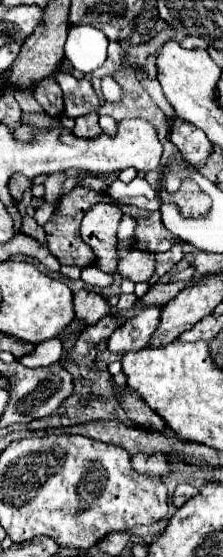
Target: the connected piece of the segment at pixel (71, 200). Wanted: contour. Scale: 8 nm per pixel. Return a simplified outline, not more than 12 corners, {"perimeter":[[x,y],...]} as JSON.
{"perimeter":[[83,187],[69,191],[45,223],[61,265],[87,267],[95,253],[79,235],[85,209],[116,203]]}

